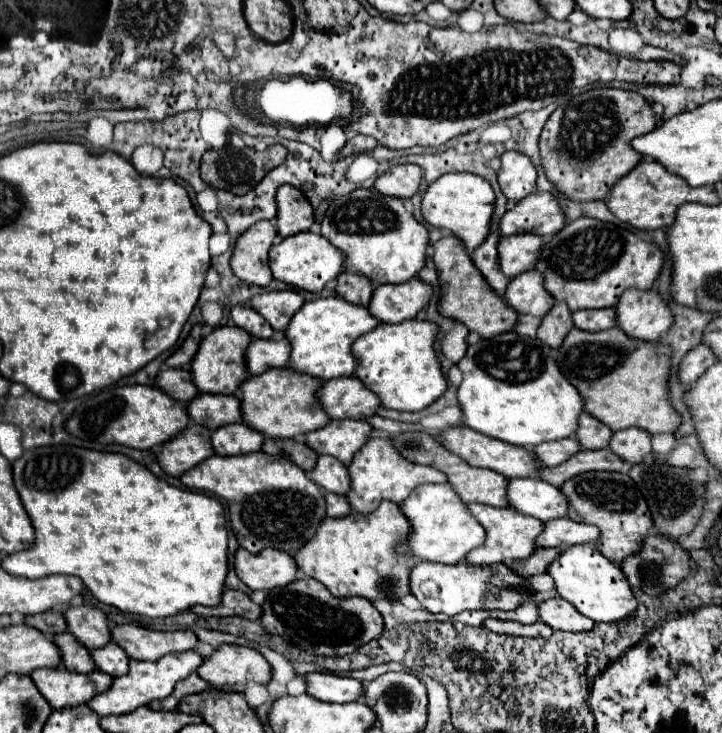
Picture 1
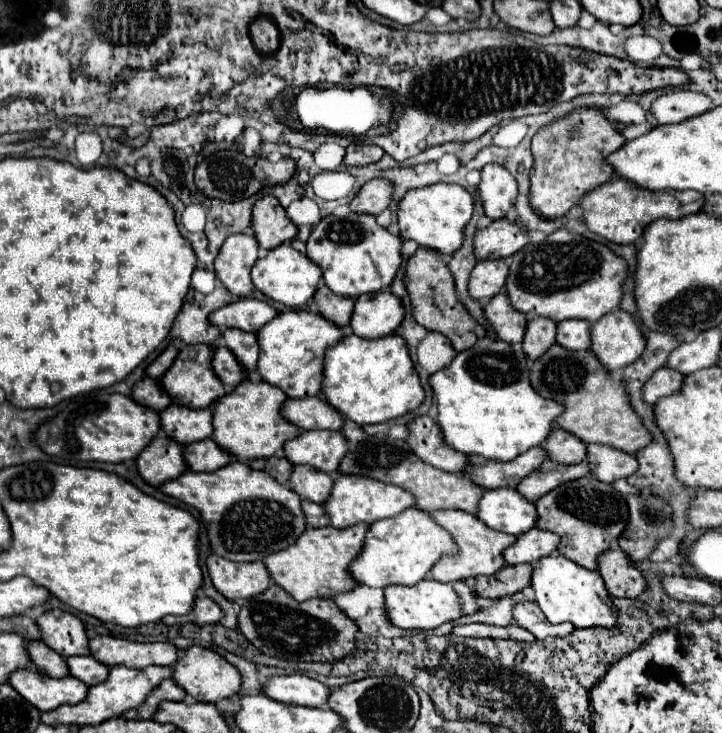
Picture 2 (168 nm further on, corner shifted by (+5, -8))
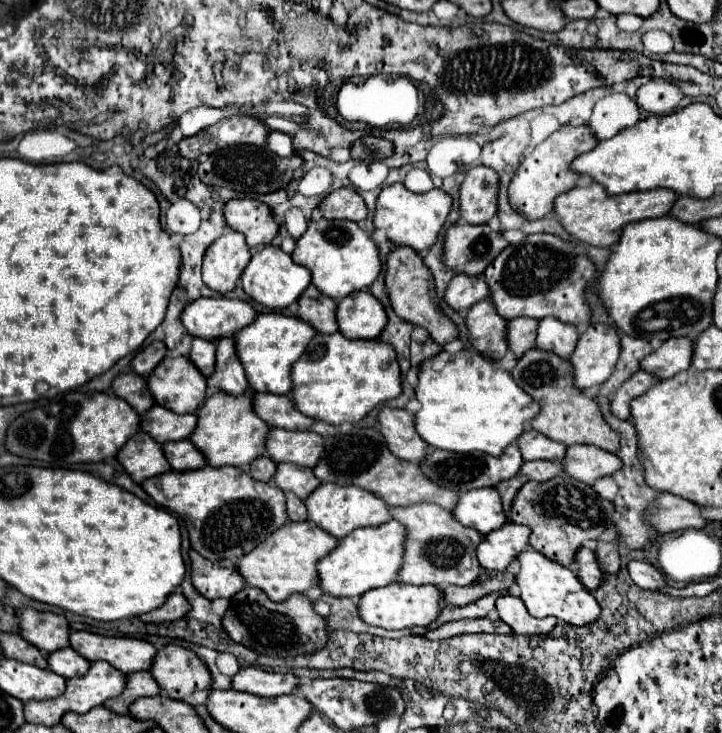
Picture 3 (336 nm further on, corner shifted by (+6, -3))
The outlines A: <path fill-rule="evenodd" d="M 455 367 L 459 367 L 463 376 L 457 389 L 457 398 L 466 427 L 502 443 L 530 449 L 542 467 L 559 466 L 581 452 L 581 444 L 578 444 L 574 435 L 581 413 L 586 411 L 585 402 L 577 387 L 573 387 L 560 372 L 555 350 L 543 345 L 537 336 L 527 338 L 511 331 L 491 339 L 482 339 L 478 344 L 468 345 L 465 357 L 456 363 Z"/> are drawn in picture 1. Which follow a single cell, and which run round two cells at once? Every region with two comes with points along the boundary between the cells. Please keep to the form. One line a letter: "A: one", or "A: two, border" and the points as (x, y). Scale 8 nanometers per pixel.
A: two, border (573, 437), (566, 436), (563, 439), (545, 441), (539, 443), (531, 450)

